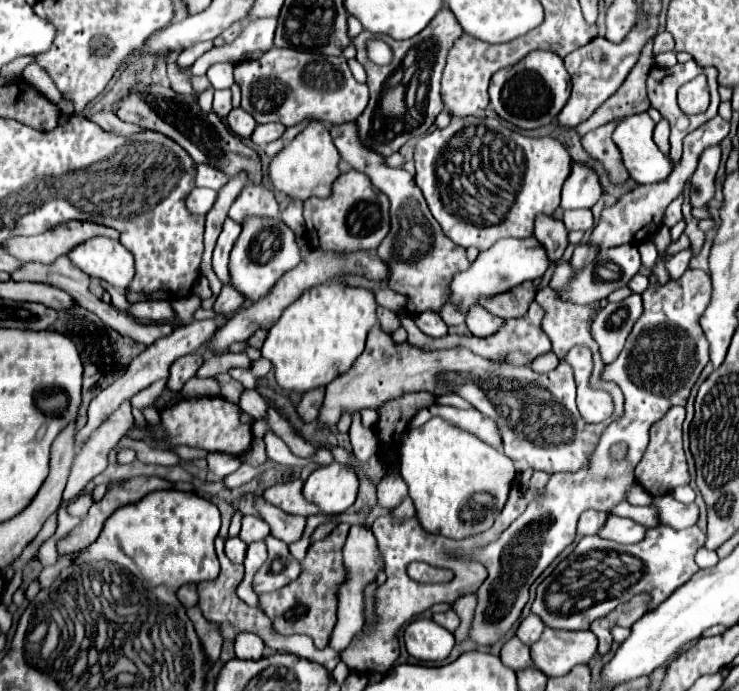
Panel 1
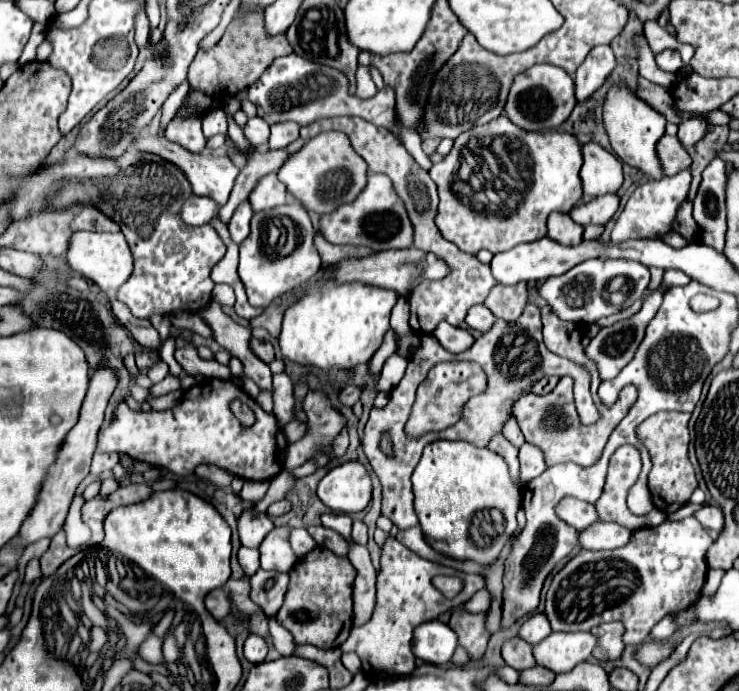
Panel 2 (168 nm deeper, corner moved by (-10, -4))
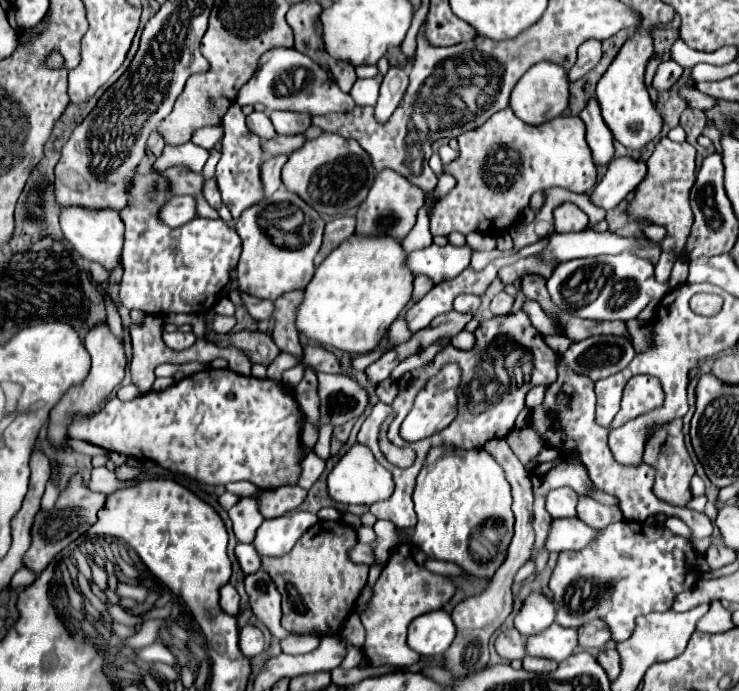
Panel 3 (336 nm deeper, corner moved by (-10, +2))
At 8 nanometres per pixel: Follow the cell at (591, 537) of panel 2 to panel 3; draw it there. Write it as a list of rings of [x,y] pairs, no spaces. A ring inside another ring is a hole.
[[[564,518],[552,522],[552,532],[548,534],[548,552],[562,552],[562,550],[582,550],[588,546],[600,530],[588,526],[578,518]]]

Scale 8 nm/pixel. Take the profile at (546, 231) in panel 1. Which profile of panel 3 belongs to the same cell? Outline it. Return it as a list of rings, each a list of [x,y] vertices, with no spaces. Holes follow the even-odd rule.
[[[564,202],[554,210],[556,232],[580,232],[588,228],[588,216],[572,202]]]

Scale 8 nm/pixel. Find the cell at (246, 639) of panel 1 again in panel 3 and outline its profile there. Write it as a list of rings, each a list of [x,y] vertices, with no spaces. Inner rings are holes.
[[[244,626],[240,630],[240,650],[246,658],[264,652],[264,636],[256,626]]]

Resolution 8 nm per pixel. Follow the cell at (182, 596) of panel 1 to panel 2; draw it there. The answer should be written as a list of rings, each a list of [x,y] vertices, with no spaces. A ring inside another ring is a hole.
[[[224,588],[212,590],[212,592],[206,596],[206,608],[210,610],[210,614],[212,614],[218,622],[224,622],[224,620],[230,616],[230,612],[232,612],[230,598],[228,598],[228,590],[224,590]]]

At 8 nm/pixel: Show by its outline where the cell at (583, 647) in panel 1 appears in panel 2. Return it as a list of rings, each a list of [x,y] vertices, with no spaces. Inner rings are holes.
[[[552,632],[534,646],[534,658],[536,664],[560,674],[586,662],[594,646],[596,638],[590,632]]]

